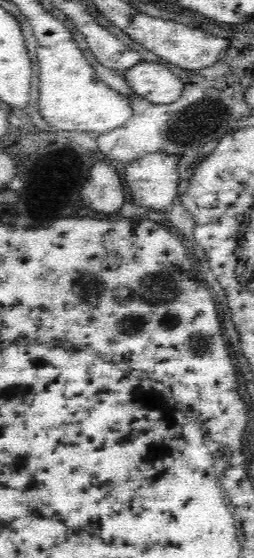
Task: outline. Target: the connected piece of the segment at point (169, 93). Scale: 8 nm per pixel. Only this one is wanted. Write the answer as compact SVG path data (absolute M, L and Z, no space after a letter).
M145 60L124 71L124 82L132 92L154 105L174 103L184 87L166 67Z

